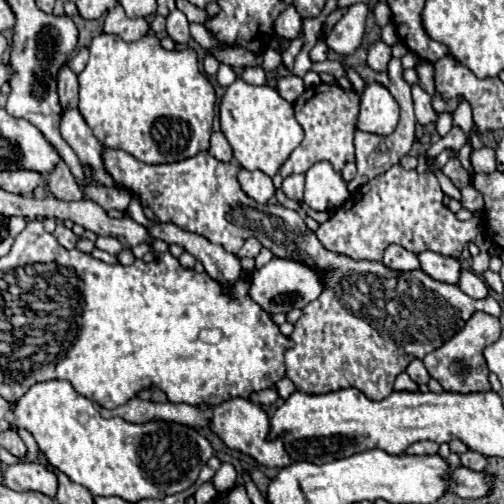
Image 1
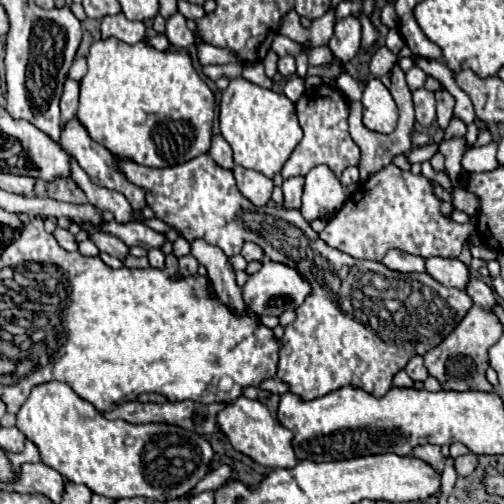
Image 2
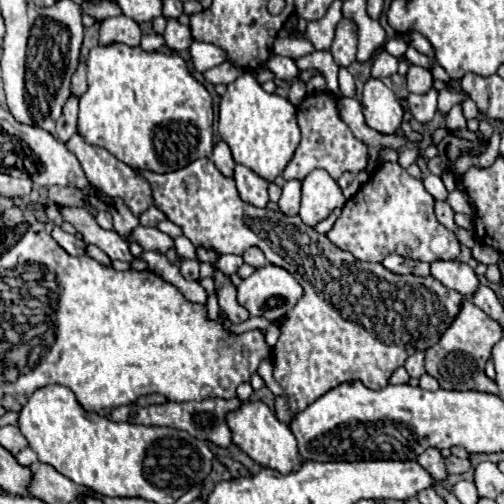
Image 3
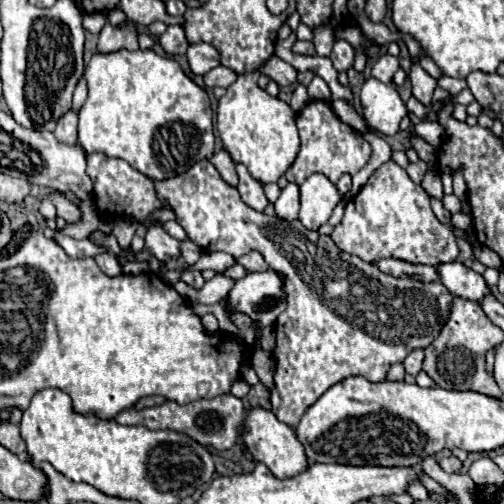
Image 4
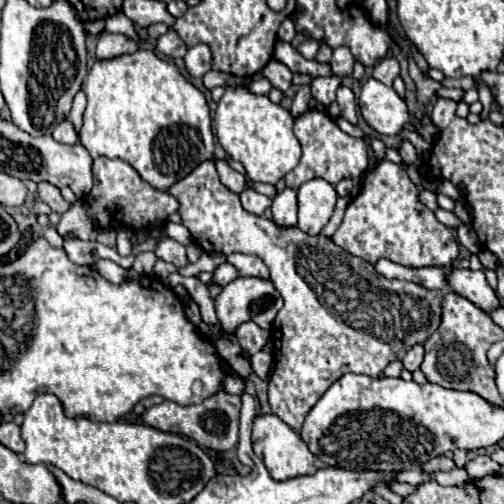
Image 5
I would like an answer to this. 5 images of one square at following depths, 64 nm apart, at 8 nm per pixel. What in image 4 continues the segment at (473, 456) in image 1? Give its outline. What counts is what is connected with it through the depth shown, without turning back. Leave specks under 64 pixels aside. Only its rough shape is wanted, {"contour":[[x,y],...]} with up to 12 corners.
{"contour":[[438,456],[446,472],[460,472],[462,462],[456,456]]}

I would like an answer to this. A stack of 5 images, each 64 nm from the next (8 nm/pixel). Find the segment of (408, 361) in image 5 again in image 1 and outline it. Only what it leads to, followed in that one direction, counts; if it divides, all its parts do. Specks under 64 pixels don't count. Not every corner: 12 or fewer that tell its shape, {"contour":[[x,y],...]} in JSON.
{"contour":[[412,360],[406,374],[416,384],[428,384],[430,376],[422,360]]}

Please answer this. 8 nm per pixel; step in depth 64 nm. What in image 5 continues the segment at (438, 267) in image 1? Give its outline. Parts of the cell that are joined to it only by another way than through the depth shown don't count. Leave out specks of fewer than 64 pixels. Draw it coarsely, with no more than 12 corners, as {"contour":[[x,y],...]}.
{"contour":[[446,268],[452,292],[484,312],[500,302],[484,272]]}

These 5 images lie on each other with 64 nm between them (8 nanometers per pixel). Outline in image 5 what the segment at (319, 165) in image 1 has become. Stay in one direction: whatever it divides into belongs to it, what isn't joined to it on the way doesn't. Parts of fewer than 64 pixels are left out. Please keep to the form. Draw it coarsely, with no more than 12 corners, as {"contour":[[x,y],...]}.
{"contour":[[322,178],[298,190],[298,228],[320,234],[338,194]]}

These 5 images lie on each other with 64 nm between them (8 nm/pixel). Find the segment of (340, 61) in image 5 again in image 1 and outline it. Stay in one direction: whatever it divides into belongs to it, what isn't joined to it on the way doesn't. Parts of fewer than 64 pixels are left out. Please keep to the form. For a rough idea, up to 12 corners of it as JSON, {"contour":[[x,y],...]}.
{"contour":[[366,4],[348,6],[326,38],[328,48],[352,54],[364,36]]}

